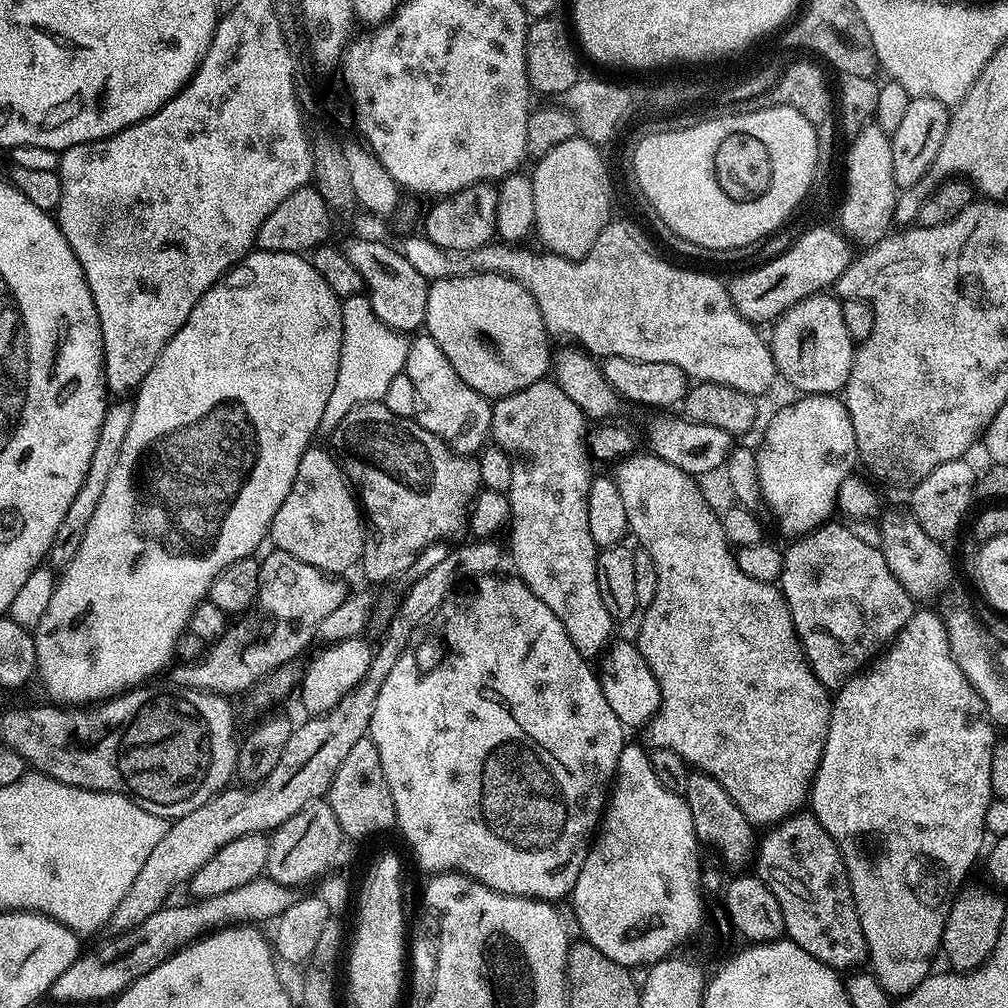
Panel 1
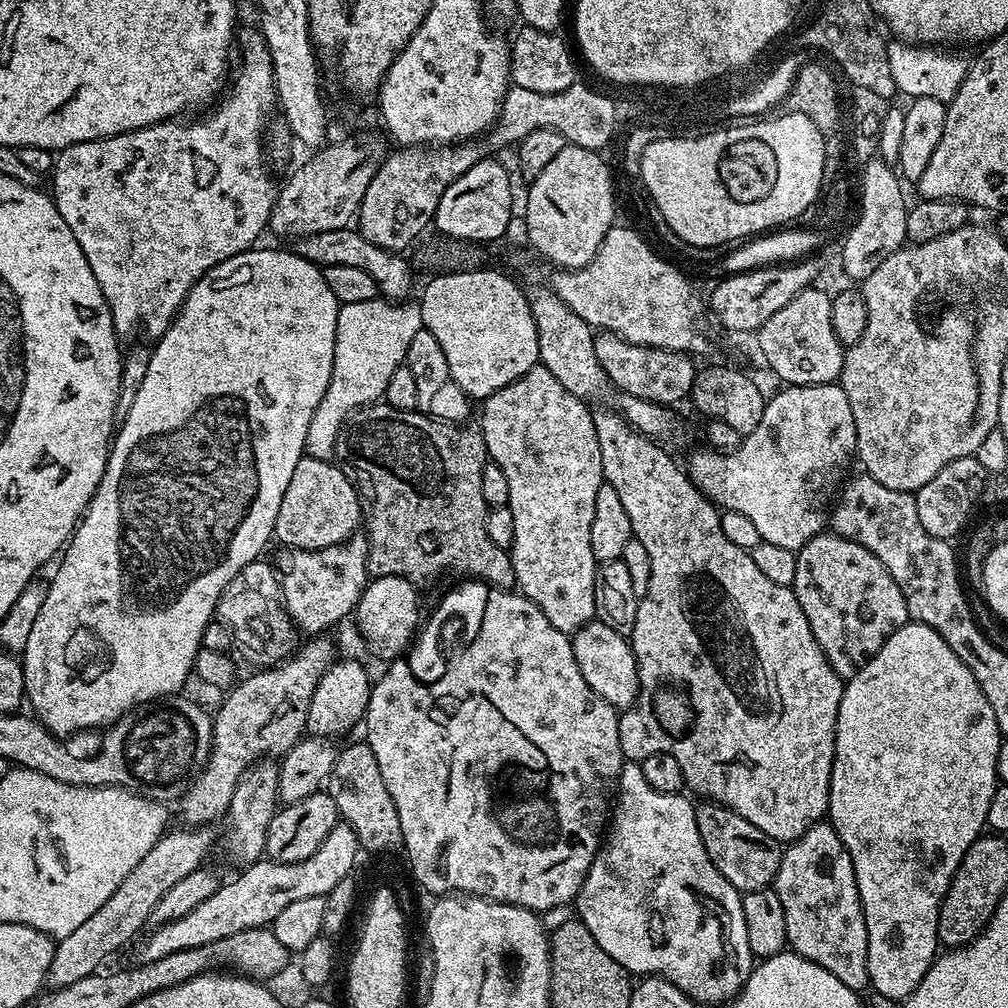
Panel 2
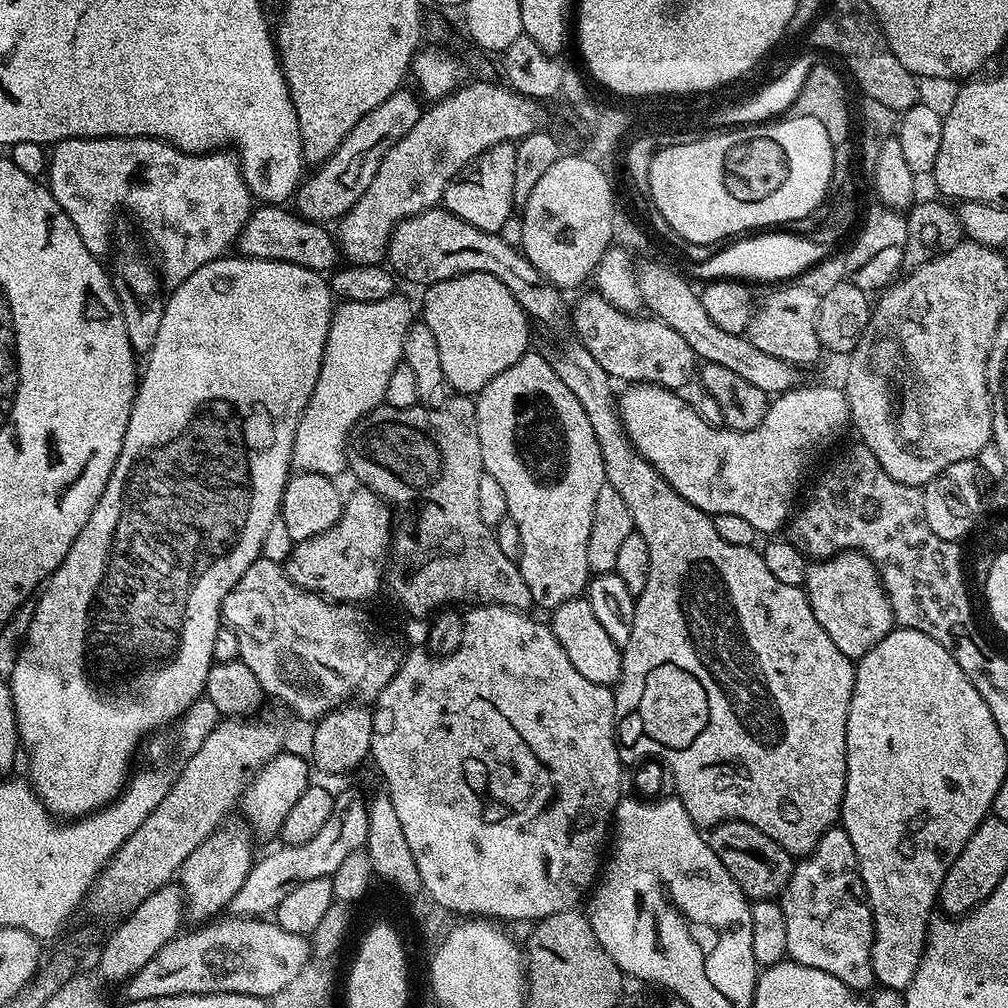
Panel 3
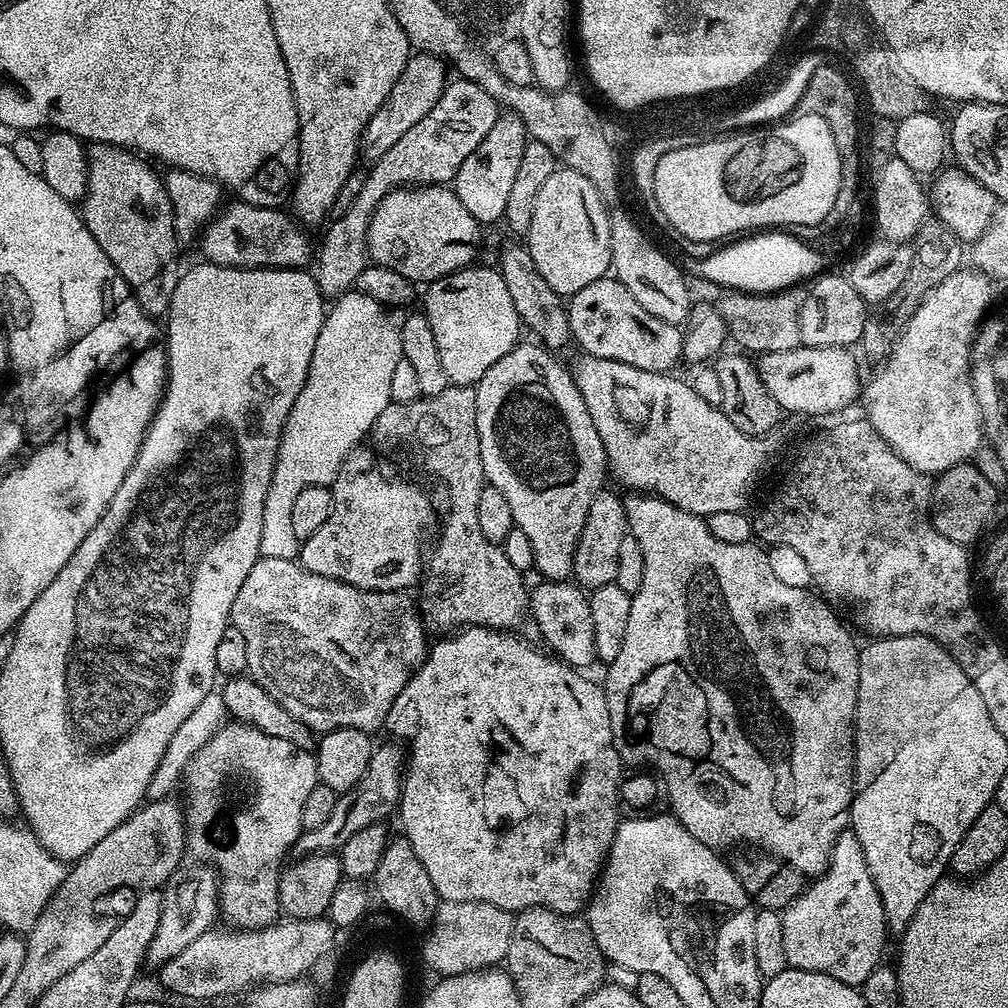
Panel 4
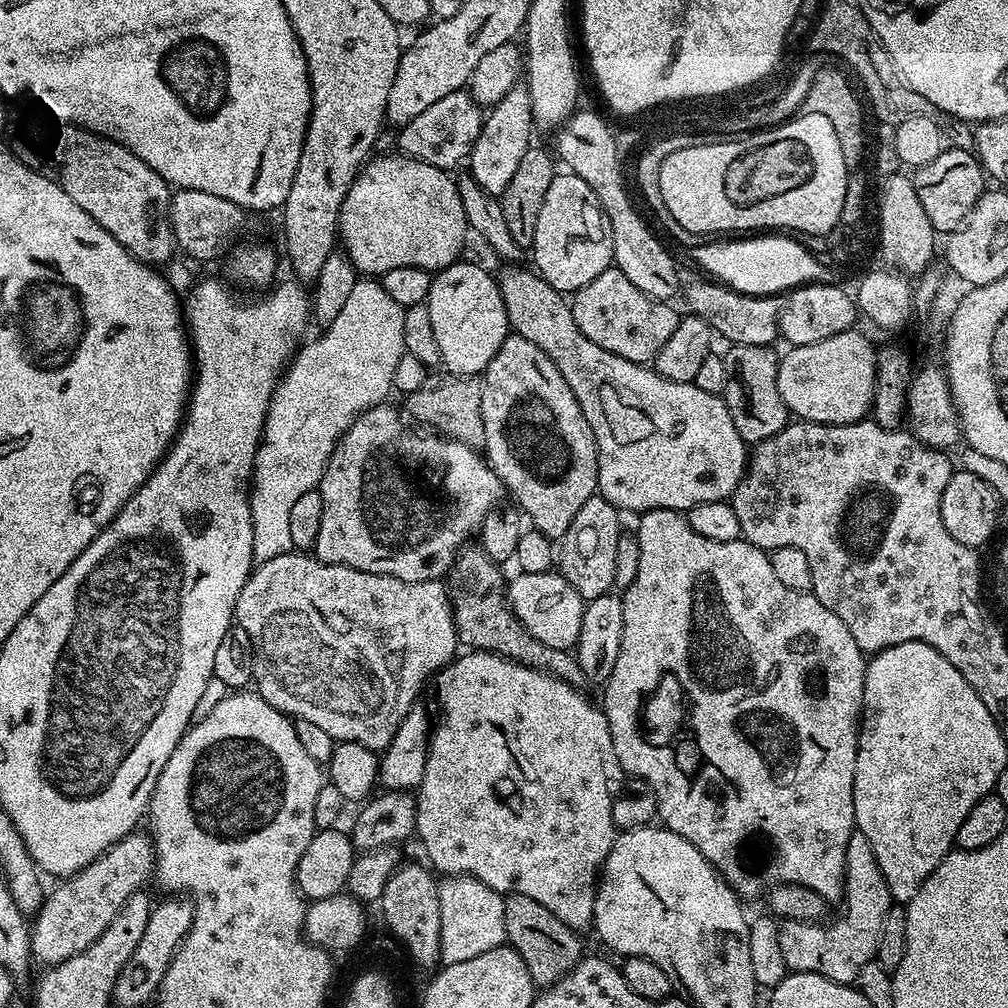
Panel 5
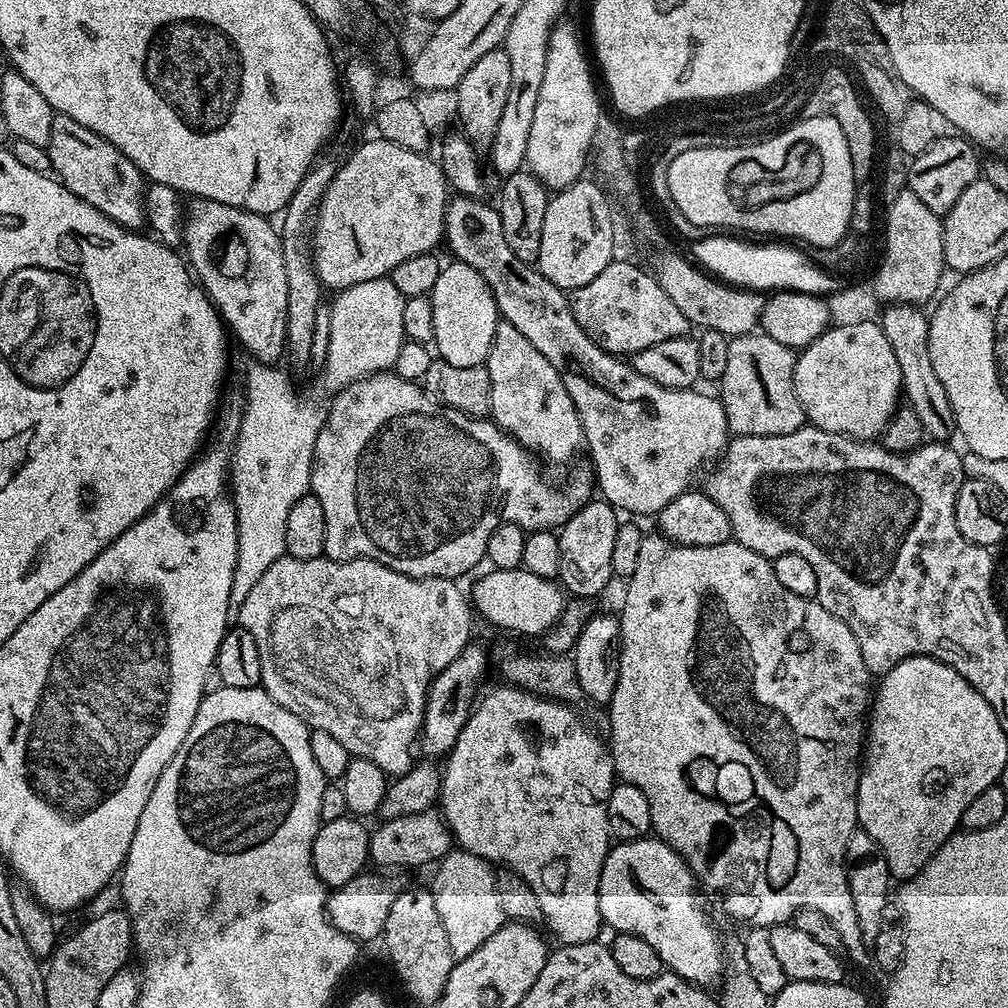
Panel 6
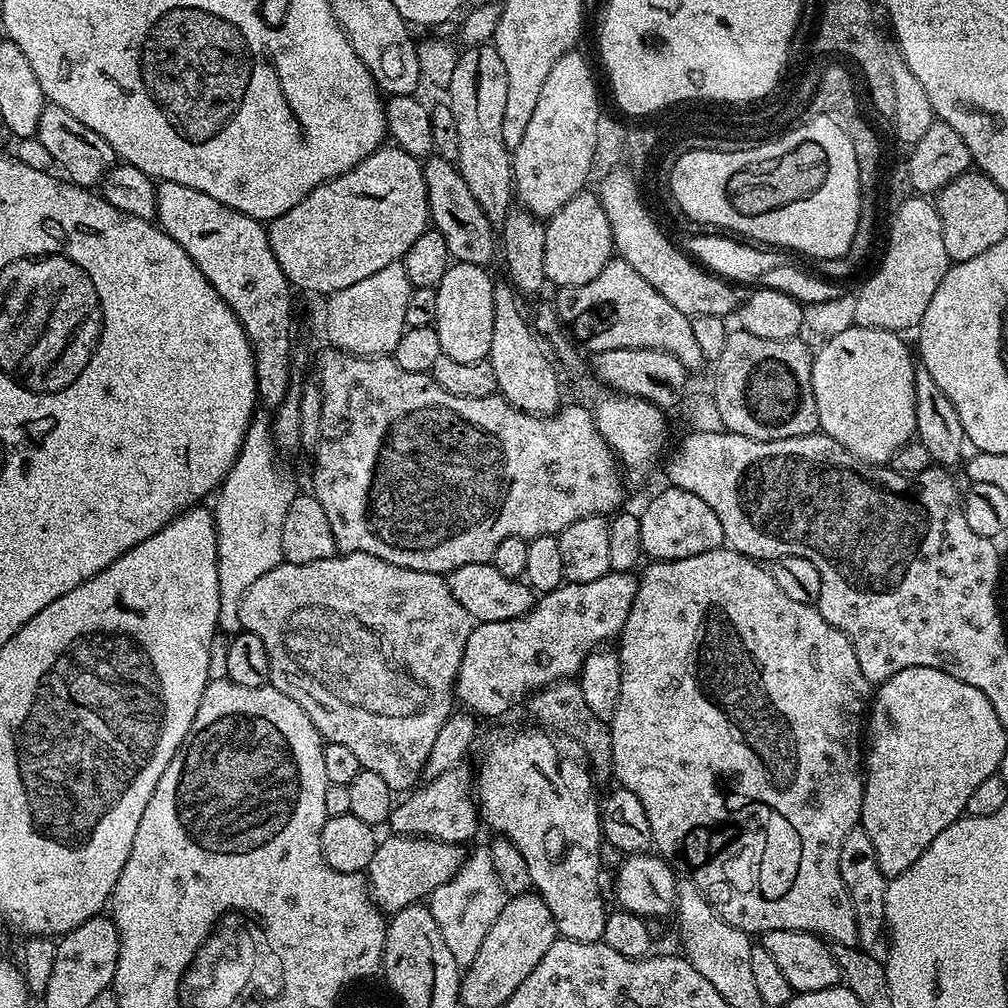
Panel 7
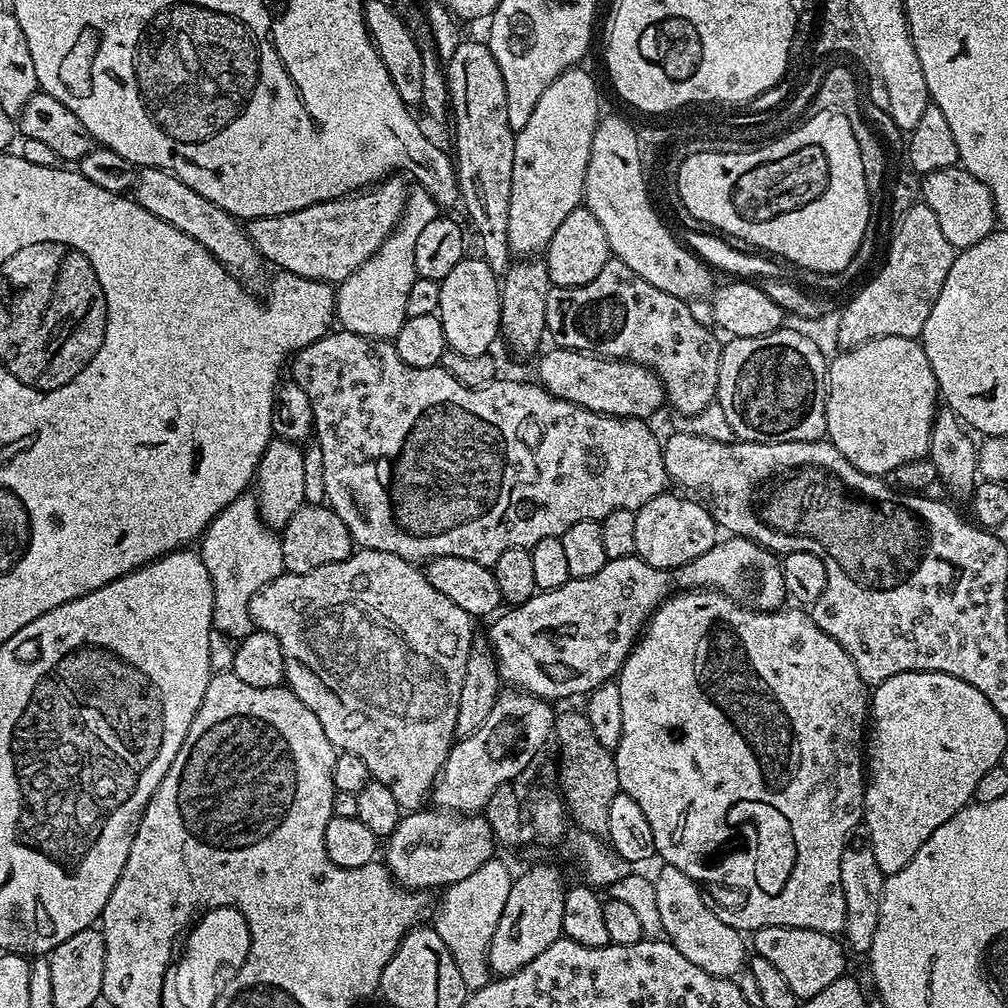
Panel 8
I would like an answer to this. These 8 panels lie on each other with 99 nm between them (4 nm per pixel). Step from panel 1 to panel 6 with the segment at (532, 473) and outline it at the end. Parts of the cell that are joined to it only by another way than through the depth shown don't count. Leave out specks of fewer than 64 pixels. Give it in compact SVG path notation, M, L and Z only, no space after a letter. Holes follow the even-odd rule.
M500 320L494 330L492 345L488 351L486 367L490 374L492 383L492 407L490 409L491 419L496 421L496 425L503 432L513 436L523 448L531 450L533 453L545 456L552 464L568 464L576 456L576 451L581 451L584 444L584 431L578 418L578 410L574 410L574 402L570 402L570 394L566 394L566 386L562 386L562 378L534 346L530 346L530 341L510 322Z

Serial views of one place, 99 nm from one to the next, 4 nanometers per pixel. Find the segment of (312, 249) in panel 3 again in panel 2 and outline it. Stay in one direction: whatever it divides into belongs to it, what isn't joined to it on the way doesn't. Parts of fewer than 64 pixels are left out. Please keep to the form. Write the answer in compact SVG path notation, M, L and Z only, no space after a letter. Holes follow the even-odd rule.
M355 227L326 230L322 234L310 234L299 237L295 241L294 251L311 264L319 264L321 269L330 266L358 266L358 270L366 270L370 278L374 278L379 295L385 300L404 302L409 299L408 291L412 288L412 272L403 259L403 255L388 252L381 246L368 242Z

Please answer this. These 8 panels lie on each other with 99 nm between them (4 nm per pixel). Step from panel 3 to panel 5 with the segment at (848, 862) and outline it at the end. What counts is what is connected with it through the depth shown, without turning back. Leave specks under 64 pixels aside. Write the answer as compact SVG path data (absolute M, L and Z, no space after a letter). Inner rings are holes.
M858 830L852 831L850 842L846 846L843 904L844 909L841 910L840 916L833 915L827 922L786 920L780 924L782 958L786 958L789 972L822 974L822 978L830 978L830 982L855 985L862 974L862 968L877 959L876 951L879 950L880 939L884 936L884 923L888 920L888 911L894 908L894 901L886 886L886 878L882 878L882 870L878 870L878 860L874 858L870 841L866 838L866 834Z

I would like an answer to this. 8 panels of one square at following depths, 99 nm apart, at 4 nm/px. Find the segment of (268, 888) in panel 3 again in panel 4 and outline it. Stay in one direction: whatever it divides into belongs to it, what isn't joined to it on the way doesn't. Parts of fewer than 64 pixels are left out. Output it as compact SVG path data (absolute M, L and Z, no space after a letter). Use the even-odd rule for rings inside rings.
M377 743L372 749L370 766L366 766L366 774L358 778L358 782L350 790L339 793L334 806L334 814L322 822L322 826L311 830L301 831L296 839L295 851L300 854L314 852L335 853L351 838L363 830L365 826L379 824L385 818L397 811L400 802L400 786L404 783L404 770L406 767L406 752L403 747L396 744Z

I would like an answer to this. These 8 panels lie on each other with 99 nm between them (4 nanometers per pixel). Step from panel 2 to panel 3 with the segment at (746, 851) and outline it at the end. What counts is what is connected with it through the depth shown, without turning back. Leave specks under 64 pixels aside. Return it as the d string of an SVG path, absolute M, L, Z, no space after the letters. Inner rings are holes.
M727 820L715 824L707 833L706 839L714 854L718 854L718 862L726 866L730 878L738 882L738 886L749 901L775 900L790 882L794 857L785 848L778 846L774 838L762 834L762 830L741 820Z

